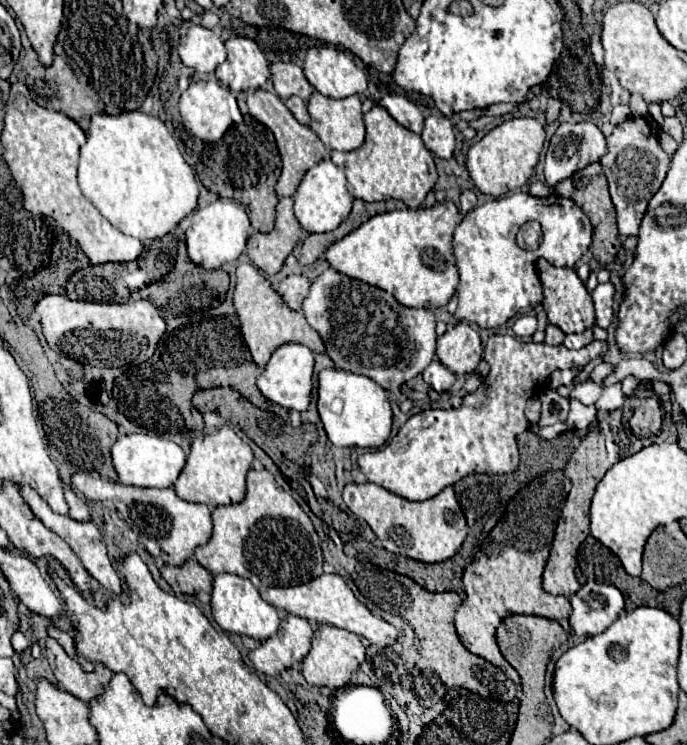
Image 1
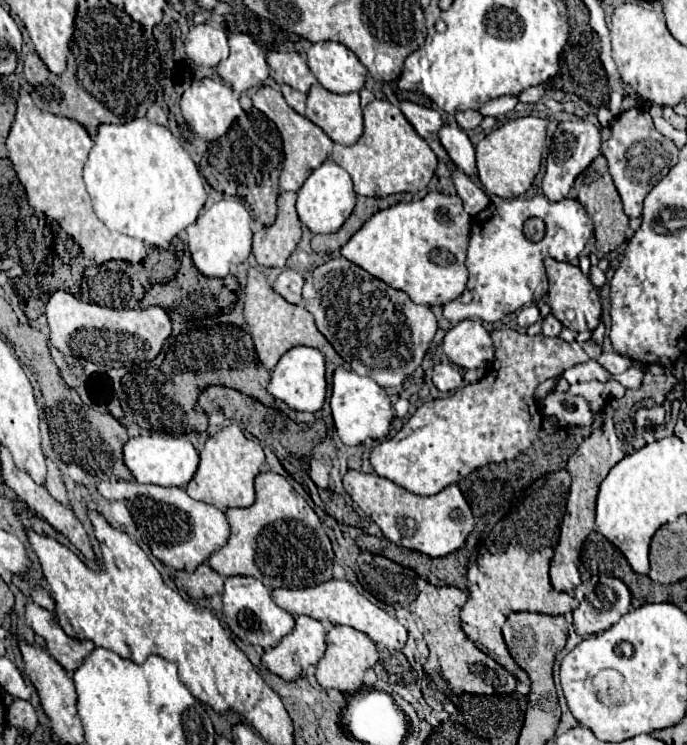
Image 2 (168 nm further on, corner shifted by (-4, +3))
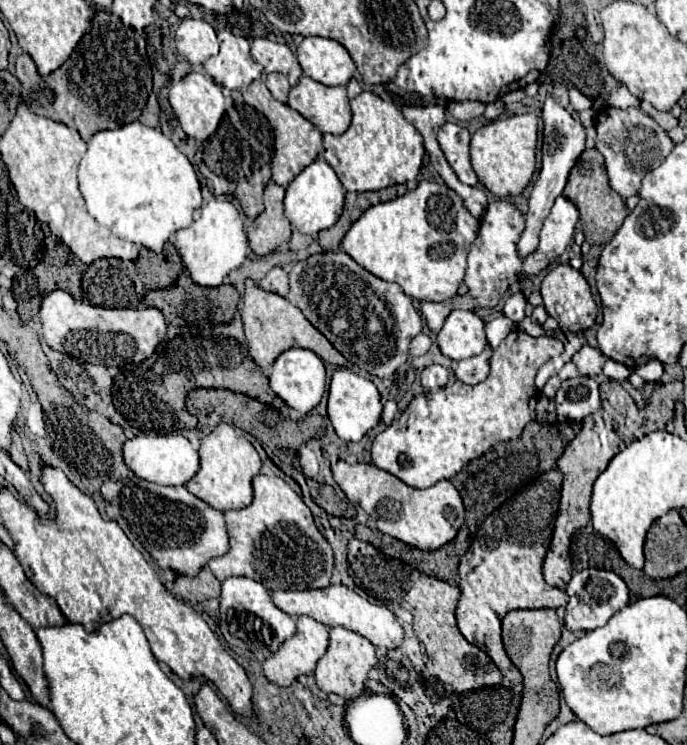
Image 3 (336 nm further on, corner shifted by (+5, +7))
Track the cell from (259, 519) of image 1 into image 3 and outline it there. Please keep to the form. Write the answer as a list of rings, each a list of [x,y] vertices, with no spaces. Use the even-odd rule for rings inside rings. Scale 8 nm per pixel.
[[[253,477],[253,503],[243,509],[225,511],[223,515],[229,533],[229,551],[209,561],[209,569],[219,581],[245,575],[261,581],[269,591],[303,591],[329,585],[333,571],[331,545],[315,527],[309,507],[281,477]]]

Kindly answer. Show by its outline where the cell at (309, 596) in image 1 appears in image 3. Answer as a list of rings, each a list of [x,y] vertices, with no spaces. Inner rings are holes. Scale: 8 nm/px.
[[[329,585],[323,589],[305,589],[305,591],[273,591],[271,599],[281,611],[285,611],[291,617],[309,615],[315,621],[329,625],[329,627],[341,625],[345,629],[351,629],[351,631],[363,635],[375,647],[395,649],[403,641],[403,629],[397,623],[395,615],[387,607],[369,603],[367,599],[363,599],[361,595],[357,595],[353,589],[349,589],[345,585]]]

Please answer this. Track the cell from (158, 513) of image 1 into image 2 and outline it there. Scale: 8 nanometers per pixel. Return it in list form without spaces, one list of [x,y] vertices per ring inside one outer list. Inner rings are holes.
[[[108,479],[98,483],[98,491],[108,501],[122,501],[128,507],[138,531],[142,531],[142,535],[148,539],[152,555],[174,569],[194,571],[214,551],[222,549],[230,537],[226,515],[214,505],[192,499],[182,487],[160,487]]]

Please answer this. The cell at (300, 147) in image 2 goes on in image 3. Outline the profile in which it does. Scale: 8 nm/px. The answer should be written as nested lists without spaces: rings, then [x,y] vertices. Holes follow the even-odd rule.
[[[253,81],[245,91],[243,91],[243,99],[247,105],[255,107],[259,113],[263,113],[275,133],[275,155],[271,161],[271,173],[273,173],[273,181],[277,185],[287,187],[307,165],[311,165],[321,149],[323,149],[323,141],[321,141],[321,131],[309,123],[303,115],[299,115],[297,111],[293,111],[289,105],[279,103],[277,99],[273,99],[273,95],[269,93],[269,89],[265,87],[263,81]]]

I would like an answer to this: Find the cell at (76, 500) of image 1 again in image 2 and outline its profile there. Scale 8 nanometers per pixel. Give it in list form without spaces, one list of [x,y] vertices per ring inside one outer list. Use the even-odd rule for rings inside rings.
[[[46,459],[46,469],[48,469],[48,475],[46,475],[44,487],[48,489],[48,493],[50,493],[56,501],[60,501],[62,505],[68,505],[66,487],[64,487],[64,483],[62,483],[62,477],[60,477],[60,473],[58,473],[56,465],[54,465],[50,459]]]

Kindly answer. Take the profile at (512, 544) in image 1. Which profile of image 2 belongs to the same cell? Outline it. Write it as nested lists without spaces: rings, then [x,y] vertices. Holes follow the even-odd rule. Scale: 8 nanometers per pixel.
[[[568,471],[548,473],[538,481],[534,481],[526,489],[524,499],[514,509],[514,513],[506,515],[496,523],[492,533],[486,537],[482,549],[478,551],[476,563],[468,567],[470,597],[464,605],[464,611],[460,613],[464,633],[468,635],[468,639],[472,639],[478,645],[478,649],[494,657],[494,661],[498,661],[524,685],[530,685],[530,679],[526,671],[514,663],[504,645],[502,625],[506,617],[518,611],[564,615],[578,607],[578,601],[568,593],[556,591],[550,585],[548,577],[550,559],[554,555],[560,537],[562,517],[566,513],[568,489],[570,489]]]

